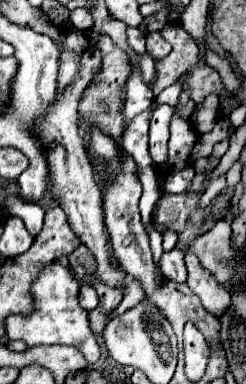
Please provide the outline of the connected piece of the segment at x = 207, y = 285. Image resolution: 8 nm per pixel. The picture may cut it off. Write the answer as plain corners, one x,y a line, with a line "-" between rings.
194,253
186,255
186,269
188,269
188,287
200,297
206,311
212,315
222,315
224,309
230,305
230,295
222,285
214,279
210,271
206,271
200,259

